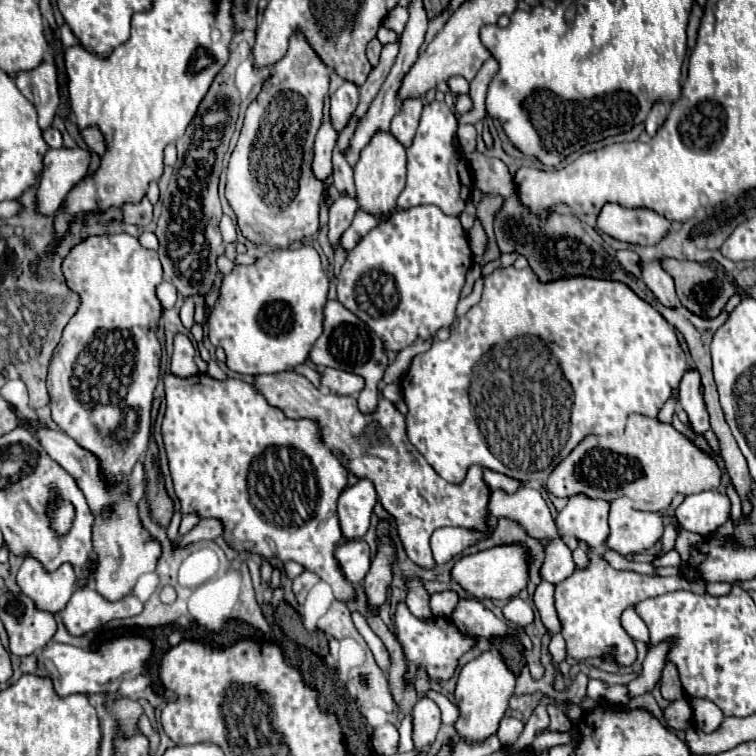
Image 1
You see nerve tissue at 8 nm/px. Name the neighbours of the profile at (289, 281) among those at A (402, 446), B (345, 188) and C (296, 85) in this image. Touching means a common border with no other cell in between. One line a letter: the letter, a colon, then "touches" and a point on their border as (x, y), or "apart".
A: touches (274, 373)
B: apart
C: touches (285, 247)

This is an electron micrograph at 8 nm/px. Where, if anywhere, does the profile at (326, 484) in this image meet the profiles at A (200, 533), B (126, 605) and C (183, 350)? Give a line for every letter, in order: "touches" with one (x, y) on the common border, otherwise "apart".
A: touches (220, 521)
B: apart
C: touches (182, 376)

